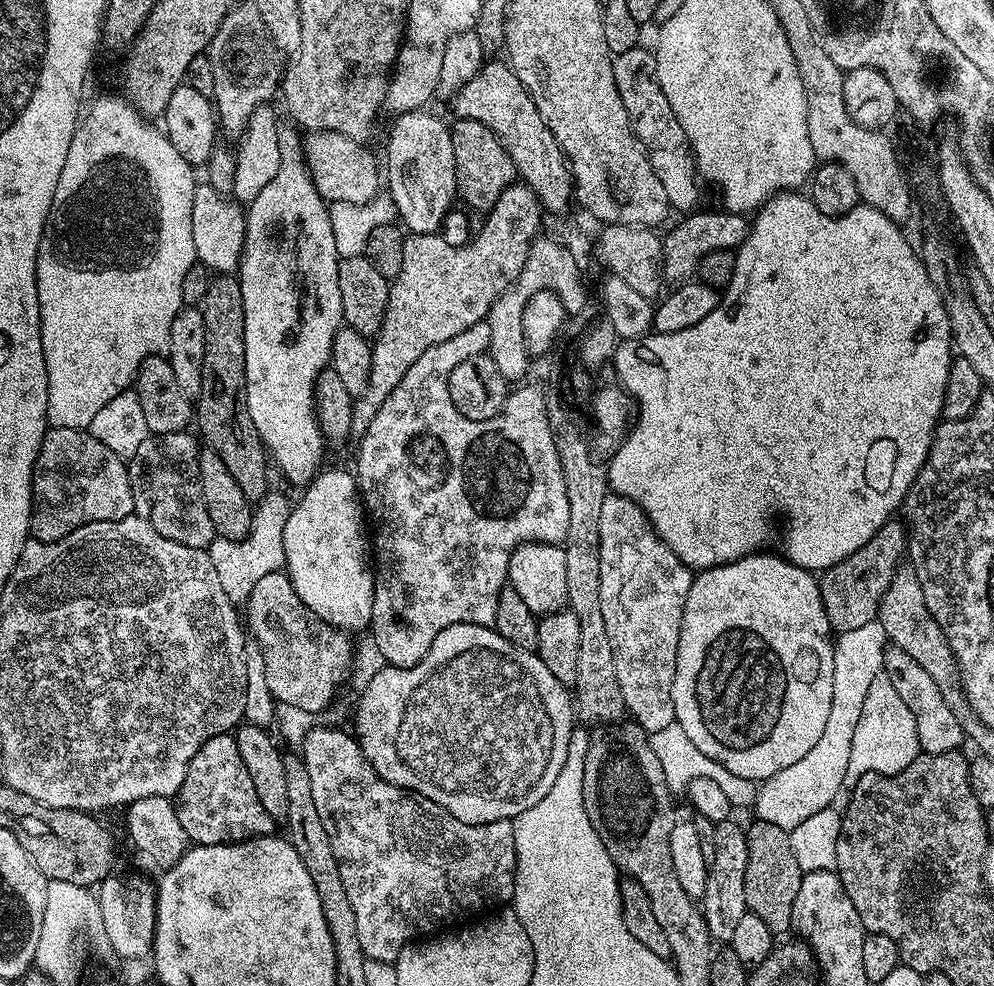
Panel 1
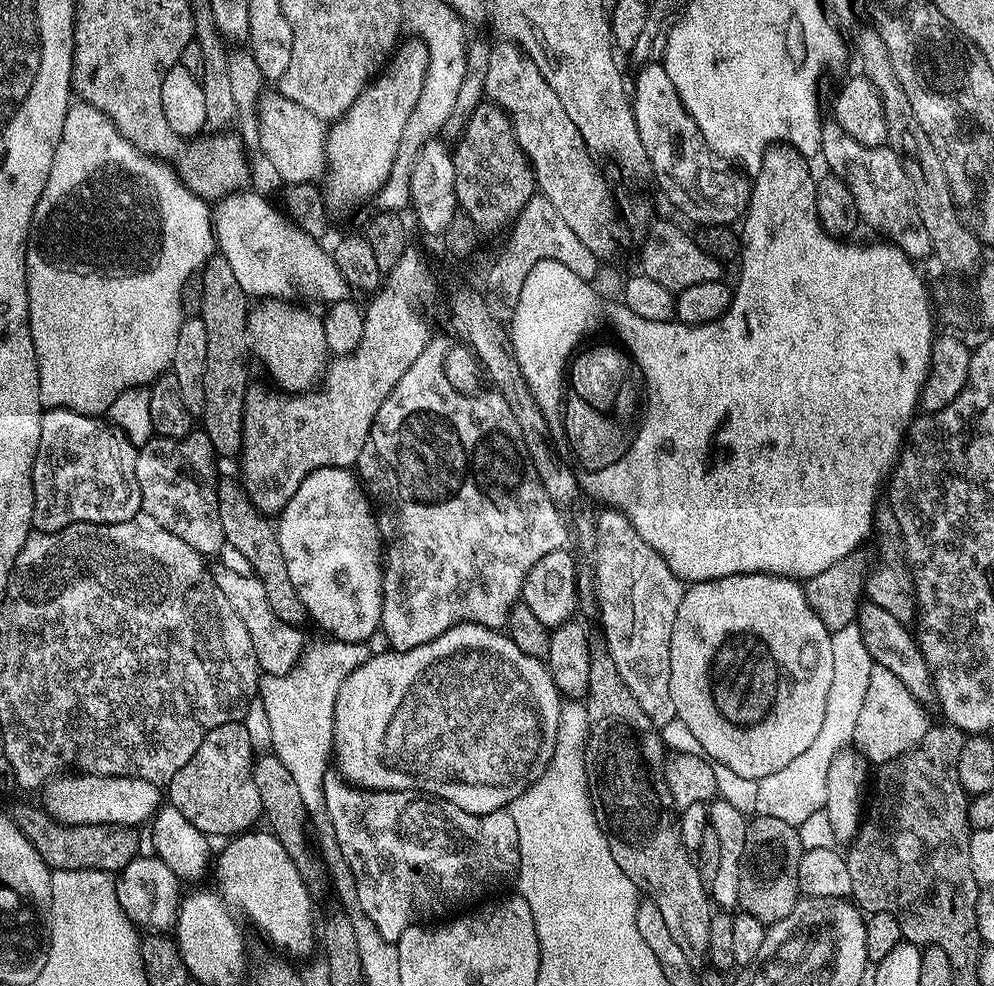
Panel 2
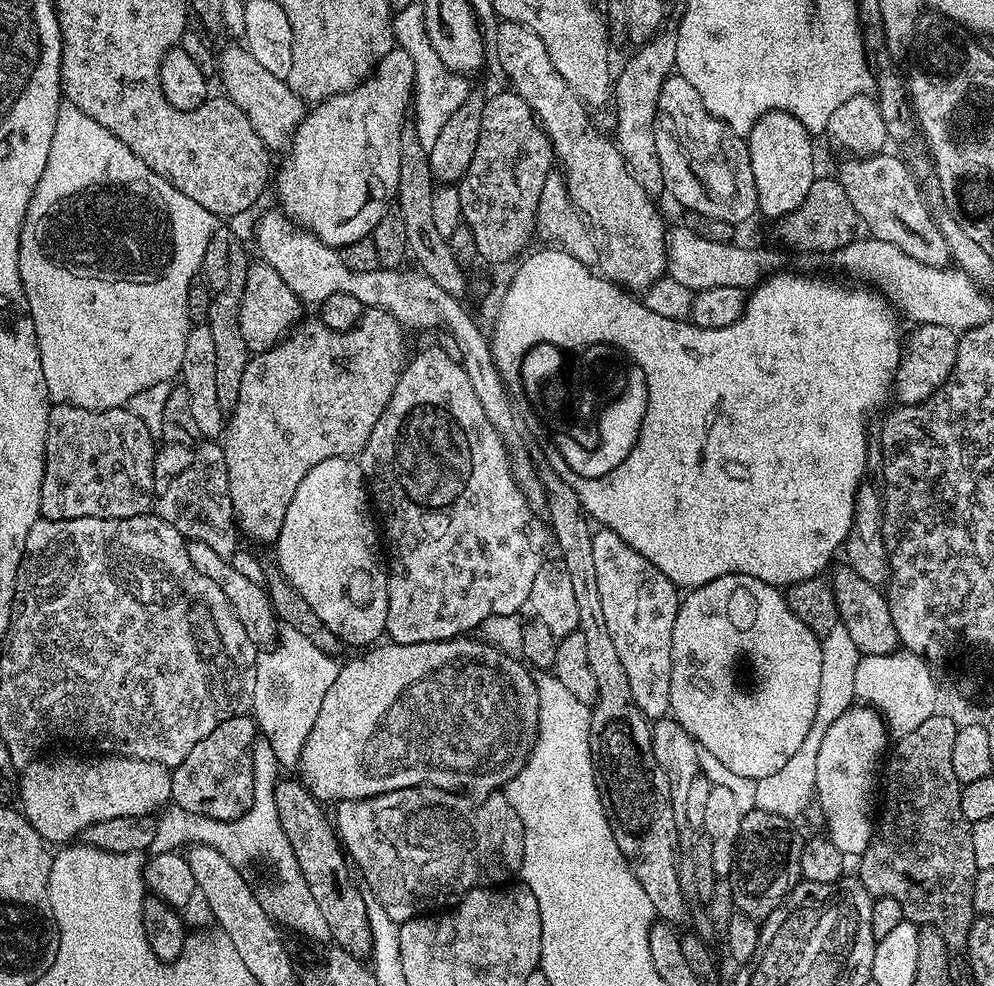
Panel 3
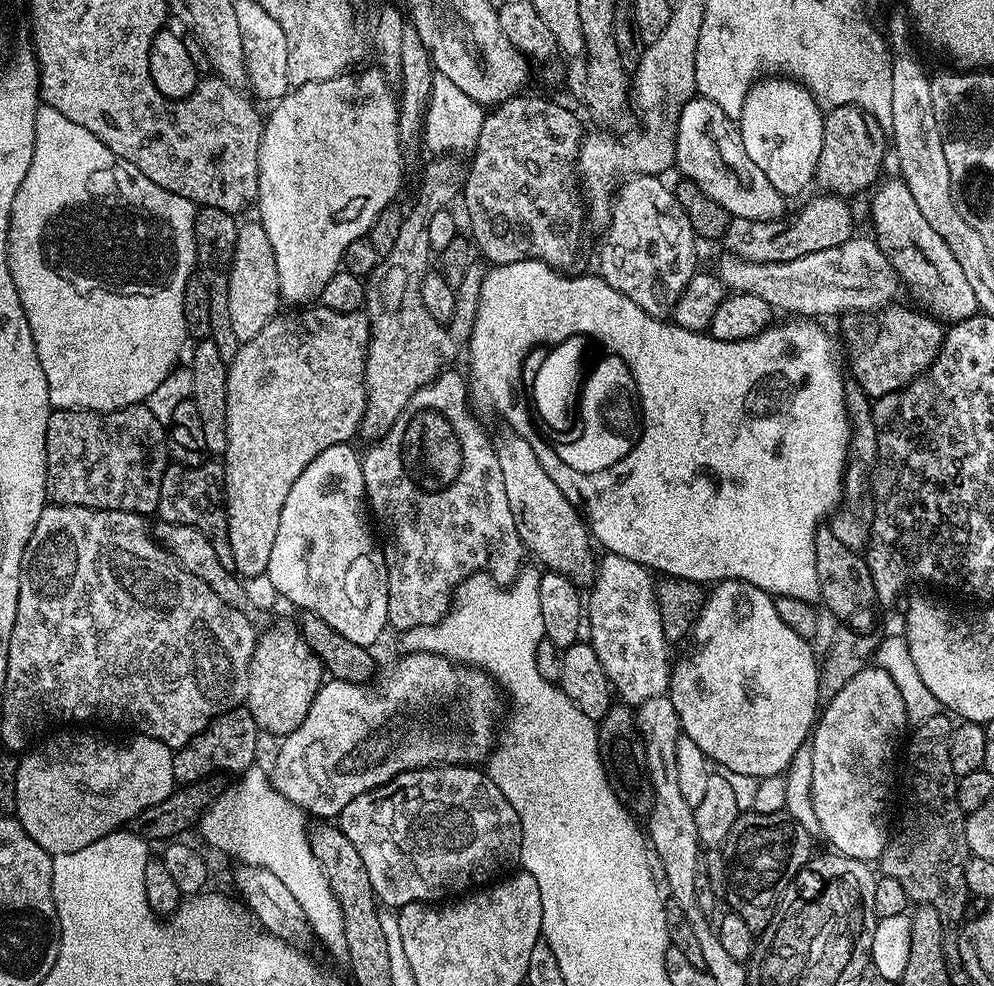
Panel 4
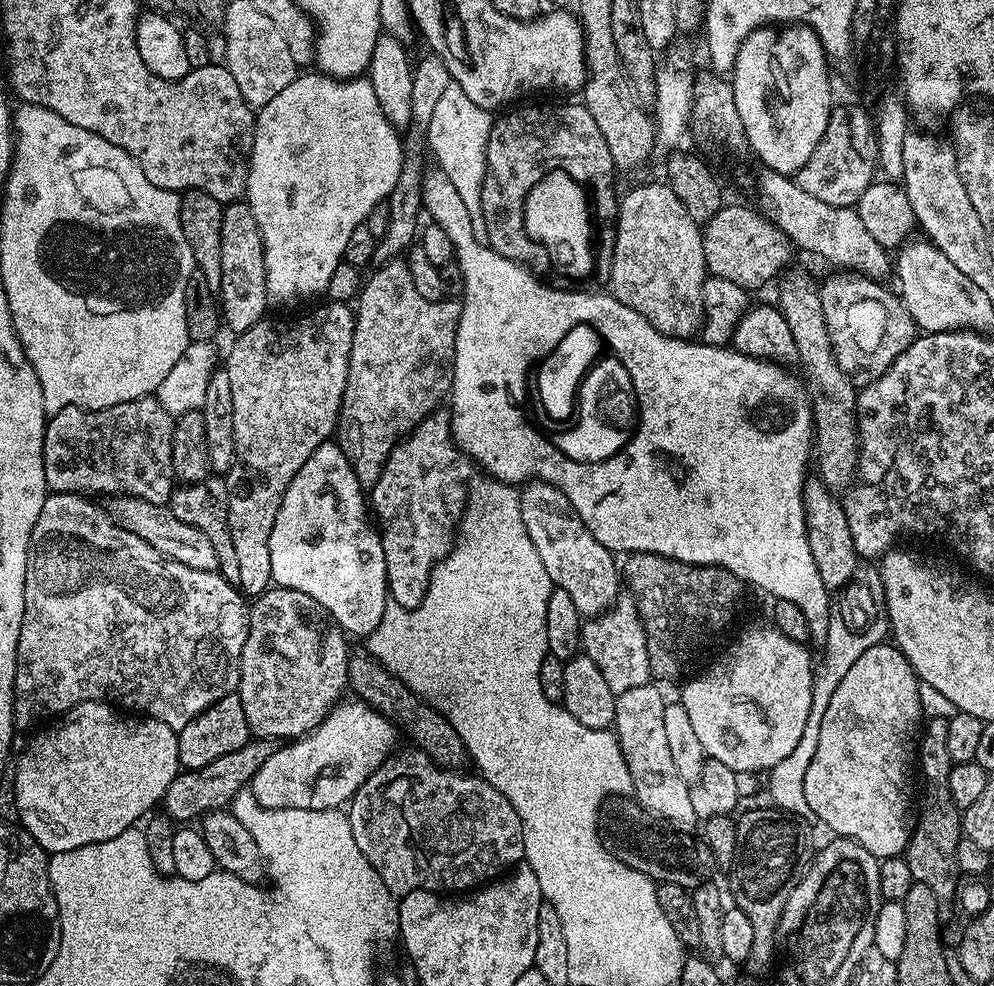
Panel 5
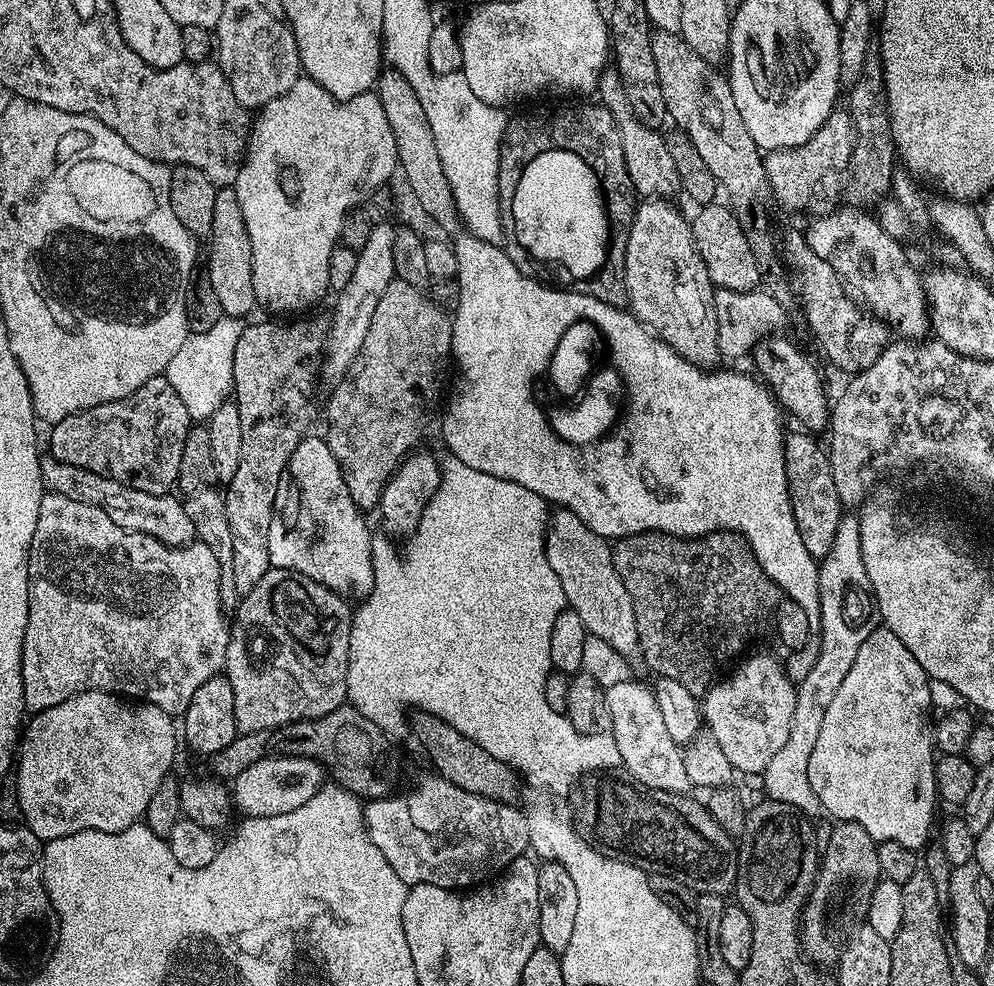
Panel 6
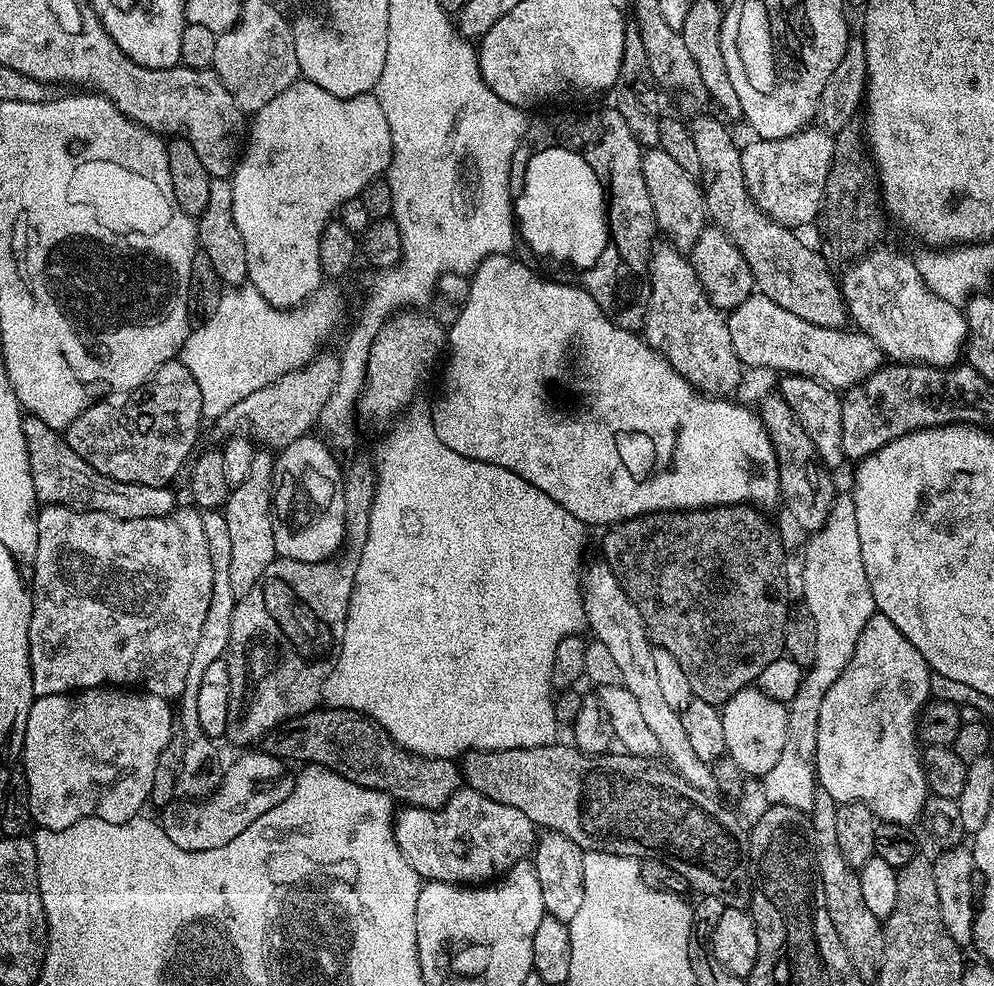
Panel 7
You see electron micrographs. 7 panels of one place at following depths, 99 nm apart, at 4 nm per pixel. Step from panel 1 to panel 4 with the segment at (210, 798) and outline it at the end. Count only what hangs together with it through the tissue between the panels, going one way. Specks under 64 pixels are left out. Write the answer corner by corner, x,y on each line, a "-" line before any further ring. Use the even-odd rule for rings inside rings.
241,706
223,712
208,723
185,748
175,749
172,761
177,785
199,784
207,781
209,779
207,776
212,776
215,772
233,772
233,774
245,772
258,760
256,736
258,737
258,729
247,707

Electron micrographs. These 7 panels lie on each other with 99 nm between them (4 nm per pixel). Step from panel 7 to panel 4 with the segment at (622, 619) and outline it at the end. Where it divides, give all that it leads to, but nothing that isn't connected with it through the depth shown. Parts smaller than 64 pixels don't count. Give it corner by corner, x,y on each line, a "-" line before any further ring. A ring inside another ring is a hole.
503,431
494,436
494,447
506,482
506,502
510,502
518,534
527,551
531,555
533,552
545,564
545,569
568,576
578,586
591,585
596,578
598,556
592,553
594,541
580,509
569,502
558,486
554,486
554,478
542,470
538,454
530,450
530,442
517,432

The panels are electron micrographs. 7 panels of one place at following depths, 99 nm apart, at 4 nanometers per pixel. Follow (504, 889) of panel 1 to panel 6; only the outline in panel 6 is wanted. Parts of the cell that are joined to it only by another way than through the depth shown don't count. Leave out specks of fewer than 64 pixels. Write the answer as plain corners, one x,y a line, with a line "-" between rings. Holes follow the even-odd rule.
435,774
414,785
408,796
396,795
368,800
364,827
374,846
382,850
382,858
394,866
394,874
409,886
433,884
468,890
499,877
529,851
528,818
515,803
503,804
470,794
470,790
458,790

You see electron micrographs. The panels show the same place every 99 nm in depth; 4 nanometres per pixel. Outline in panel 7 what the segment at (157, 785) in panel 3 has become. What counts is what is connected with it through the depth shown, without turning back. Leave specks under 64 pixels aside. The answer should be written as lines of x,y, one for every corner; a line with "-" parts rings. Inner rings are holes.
105,686
103,688
86,688
79,692
63,692
49,696
35,697
30,706
30,718
26,718
26,734
24,735
24,751
22,767
26,774
26,786
30,790
30,814
36,828
50,830
66,830
66,826
74,826
82,818
102,818
106,822
121,824
141,815
143,804
149,803
150,786
154,786
154,769
158,766
158,754
166,750
166,742
174,734
174,708
167,699
155,696
143,690
125,690
120,686

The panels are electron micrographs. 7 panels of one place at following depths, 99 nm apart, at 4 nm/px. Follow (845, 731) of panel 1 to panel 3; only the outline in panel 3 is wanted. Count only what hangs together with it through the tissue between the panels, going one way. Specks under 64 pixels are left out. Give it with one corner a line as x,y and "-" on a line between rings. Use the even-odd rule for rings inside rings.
837,622
834,629
821,639
822,648
822,675
818,686
818,705
815,711
815,720
805,741
798,746
798,751
775,774
768,774
756,781
755,808
766,813
778,814
788,819
797,819
803,815
805,809
815,797
817,782
818,751
827,730
841,717
855,701
854,675
862,653
857,650
844,624

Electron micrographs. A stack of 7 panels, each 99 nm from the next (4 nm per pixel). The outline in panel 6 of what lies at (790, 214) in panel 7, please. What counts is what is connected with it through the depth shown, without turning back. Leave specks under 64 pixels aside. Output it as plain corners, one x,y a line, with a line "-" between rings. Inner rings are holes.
833,110
828,121
802,146
780,148
764,156
764,170
772,187
775,203
796,212
825,216
841,203
845,195
851,154
855,148
855,126
848,110

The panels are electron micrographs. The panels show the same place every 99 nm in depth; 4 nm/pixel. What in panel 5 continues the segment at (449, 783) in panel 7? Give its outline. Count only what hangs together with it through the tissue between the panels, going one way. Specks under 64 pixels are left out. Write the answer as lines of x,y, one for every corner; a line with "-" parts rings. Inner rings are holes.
252,738
238,750
230,750
230,754
222,754
222,758
206,762
206,766
177,772
162,801
163,815
169,816
173,822
192,822
192,819
203,817
205,812
227,809
237,793
249,787
252,775
260,769
262,762
266,762
266,758
270,758
273,750
273,741

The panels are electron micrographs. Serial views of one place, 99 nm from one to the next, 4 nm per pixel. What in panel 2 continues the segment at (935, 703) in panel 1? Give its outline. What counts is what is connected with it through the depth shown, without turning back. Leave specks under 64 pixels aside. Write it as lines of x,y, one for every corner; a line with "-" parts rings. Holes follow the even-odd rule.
871,602
861,603
860,610
856,613
856,623
860,626
862,642
869,650
875,667
890,670
890,674
894,674
894,678
898,678
898,682
902,682
902,686
906,686
906,690
910,690
916,700
925,706
931,705
936,699
932,671
926,666
924,655
920,653
917,637
908,633
909,625
894,618
894,614
887,610
882,610
882,606

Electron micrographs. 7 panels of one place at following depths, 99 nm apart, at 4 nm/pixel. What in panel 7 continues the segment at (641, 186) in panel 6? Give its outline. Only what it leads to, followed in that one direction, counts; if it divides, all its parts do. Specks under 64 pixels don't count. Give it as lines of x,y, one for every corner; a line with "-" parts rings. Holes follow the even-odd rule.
654,147
642,155
642,178
646,178
646,190
650,190
650,202
656,211
656,227
661,233
669,232
671,243
681,250
690,250
709,223
708,209
704,206
704,194
697,177
686,174
666,150

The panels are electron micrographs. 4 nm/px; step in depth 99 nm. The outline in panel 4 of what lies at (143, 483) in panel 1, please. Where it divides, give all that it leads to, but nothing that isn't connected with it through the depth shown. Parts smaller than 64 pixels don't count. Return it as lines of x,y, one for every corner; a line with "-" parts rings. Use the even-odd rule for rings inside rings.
205,462
198,466
169,463
162,478
156,512
163,523
194,526
202,530
202,534
206,534
206,538
212,540
218,562
222,562
222,566
234,569
234,553
230,550
228,537
228,506
224,503
223,463

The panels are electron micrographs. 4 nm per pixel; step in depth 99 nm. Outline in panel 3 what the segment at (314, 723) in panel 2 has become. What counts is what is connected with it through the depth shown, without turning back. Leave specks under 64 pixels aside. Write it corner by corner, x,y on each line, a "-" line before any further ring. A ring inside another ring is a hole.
280,624
274,647
259,649
255,656
255,688
251,716
256,723
257,731
270,743
274,756
283,769
299,765
302,746
314,728
314,721
322,708
322,701
338,674
341,663
337,657
319,650
314,642
308,641
298,630
289,624

